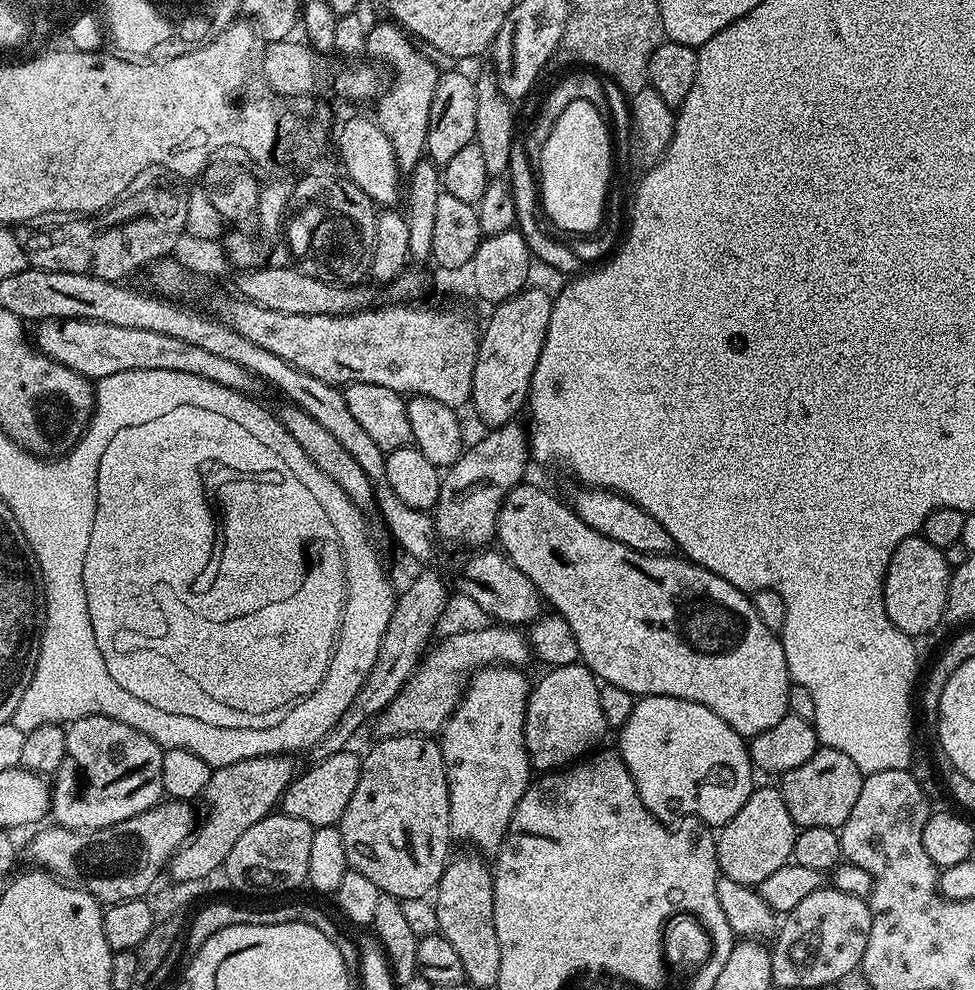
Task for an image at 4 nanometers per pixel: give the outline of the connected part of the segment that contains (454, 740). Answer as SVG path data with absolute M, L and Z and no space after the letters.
M507 666L471 673L460 703L438 733L450 794L448 825L455 839L481 848L476 849L481 853L495 853L504 843L510 818L534 776L524 737L530 693L524 674Z

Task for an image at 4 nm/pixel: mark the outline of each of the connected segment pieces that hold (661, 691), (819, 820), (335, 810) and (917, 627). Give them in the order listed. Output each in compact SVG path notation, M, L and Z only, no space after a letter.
M521 482L511 488L508 496L502 502L496 523L499 547L512 564L518 566L518 570L522 570L522 574L526 574L526 578L530 578L530 582L534 582L536 591L540 593L541 597L547 603L549 600L556 607L553 608L555 615L570 626L580 651L579 659L585 667L591 668L593 675L605 684L622 686L622 690L631 692L636 698L673 696L682 698L686 702L698 702L702 706L706 706L706 710L714 710L714 714L718 714L718 718L722 718L722 722L726 722L726 726L730 726L738 735L745 738L751 738L770 730L770 726L782 722L782 718L789 715L788 689L792 687L793 682L786 666L784 642L777 633L768 629L766 622L762 622L762 618L758 618L758 610L754 610L749 593L730 586L730 582L726 582L726 578L718 578L718 574L706 570L701 564L695 564L694 561L683 555L655 556L639 552L630 546L622 546L622 542L614 542L614 538L606 538L606 534L598 534L598 530L586 526L586 522L582 522L582 518L578 518L576 511L569 505L567 508L558 497L551 496L546 489L539 488L536 484L528 483Z
M823 746L817 747L810 762L802 762L802 766L794 766L794 770L783 773L779 777L778 787L786 802L786 810L796 823L797 829L834 828L839 830L846 818L850 818L850 810L858 803L858 794L862 791L865 773L854 766L842 750L834 750Z
M352 750L331 754L328 758L308 766L304 773L297 775L282 797L282 812L285 816L302 818L302 822L310 822L313 829L331 828L339 825L346 806L350 806L350 798L354 794L354 786L358 786L361 757L355 756Z
M923 535L906 537L898 550L894 550L884 579L884 605L890 622L913 638L921 638L934 631L944 620L949 579L950 569L941 549L926 542Z

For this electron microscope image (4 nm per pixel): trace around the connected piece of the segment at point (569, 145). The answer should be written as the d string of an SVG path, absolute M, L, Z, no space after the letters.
M570 102L570 106L562 110L558 122L554 122L554 130L550 130L550 138L546 138L538 161L538 193L543 211L548 211L549 218L562 231L591 234L602 225L612 158L614 136L605 113L594 110L590 102Z

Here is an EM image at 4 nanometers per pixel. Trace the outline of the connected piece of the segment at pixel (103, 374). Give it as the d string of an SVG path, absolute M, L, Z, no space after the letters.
M42 320L35 328L35 347L54 362L93 381L106 378L110 374L122 374L126 370L178 370L182 374L198 374L198 378L218 382L218 386L226 386L235 392L244 393L245 396L255 397L256 391L262 387L260 377L240 366L238 362L222 358L219 354L210 354L210 350L202 350L202 346L193 346L191 342L182 342L182 338L170 338L170 334L154 334L154 330L134 330L134 326L114 326L101 320Z

